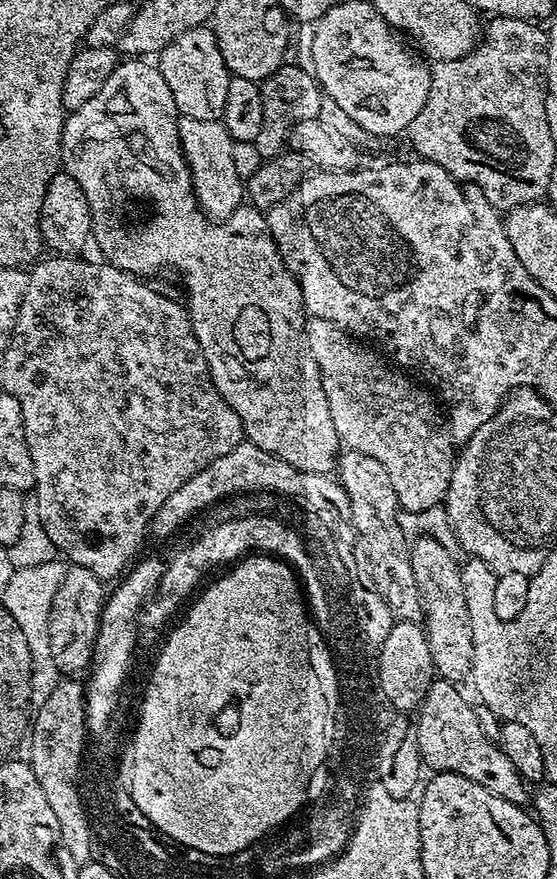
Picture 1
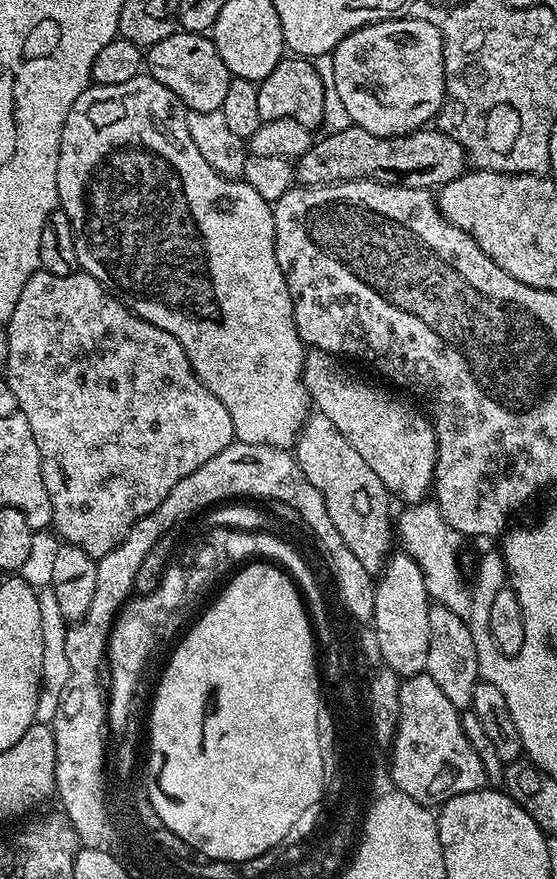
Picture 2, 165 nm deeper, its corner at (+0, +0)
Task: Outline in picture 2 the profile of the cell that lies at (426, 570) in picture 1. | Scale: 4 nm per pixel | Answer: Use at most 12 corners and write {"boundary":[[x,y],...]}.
{"boundary":[[433,603],[424,672],[472,707],[482,654],[467,619]]}

